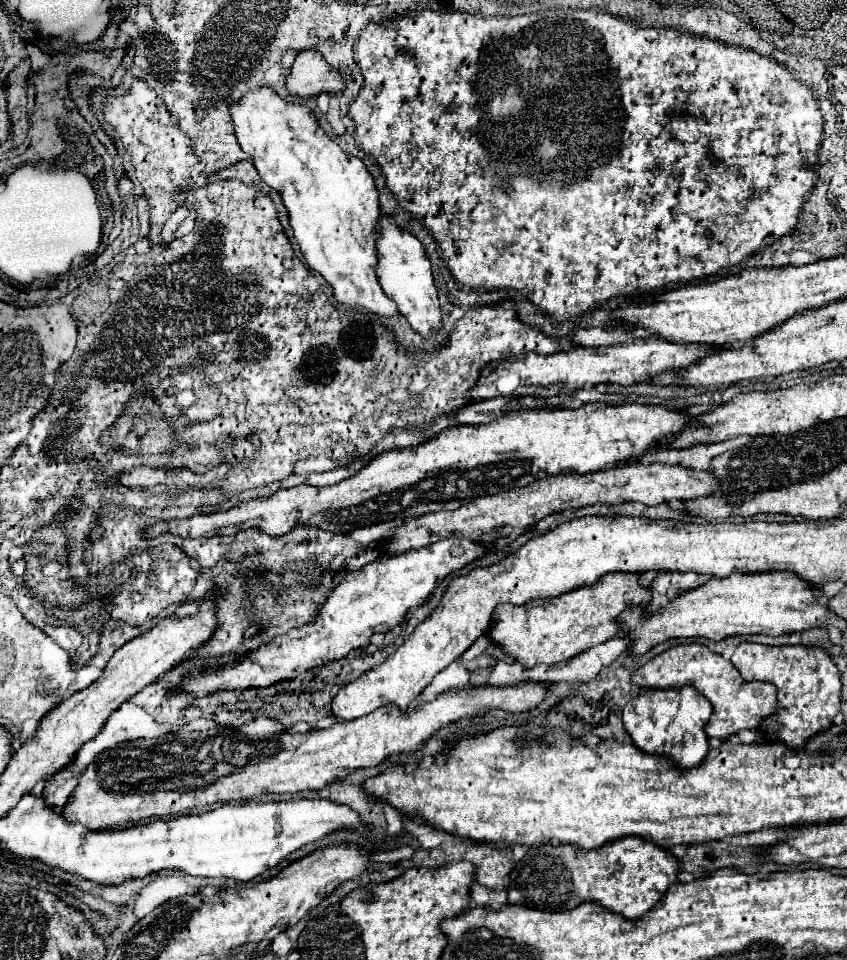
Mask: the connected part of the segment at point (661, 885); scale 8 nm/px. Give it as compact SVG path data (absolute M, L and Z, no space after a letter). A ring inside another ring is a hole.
M621 837L589 851L577 845L541 845L531 847L513 867L509 875L509 903L539 911L566 911L580 903L595 901L625 919L639 919L677 881L677 873L679 863L669 851L637 837Z

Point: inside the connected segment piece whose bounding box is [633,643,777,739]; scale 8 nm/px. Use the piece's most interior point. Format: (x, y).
(737, 705)

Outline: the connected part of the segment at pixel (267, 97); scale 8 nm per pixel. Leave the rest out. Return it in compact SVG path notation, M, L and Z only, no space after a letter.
M267 85L249 91L237 101L231 101L229 113L241 149L251 155L261 179L281 193L305 263L331 283L333 293L341 305L363 309L379 317L395 317L399 313L397 305L381 291L375 273L375 225L379 219L379 193L365 163L353 155L347 155L319 127L315 113L307 105L287 103L275 93L275 89Z

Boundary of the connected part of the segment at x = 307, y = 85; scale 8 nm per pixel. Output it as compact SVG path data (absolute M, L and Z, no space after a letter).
M301 51L287 75L287 91L297 99L317 97L319 93L341 93L345 89L345 81L339 71L329 67L325 59L317 51Z

